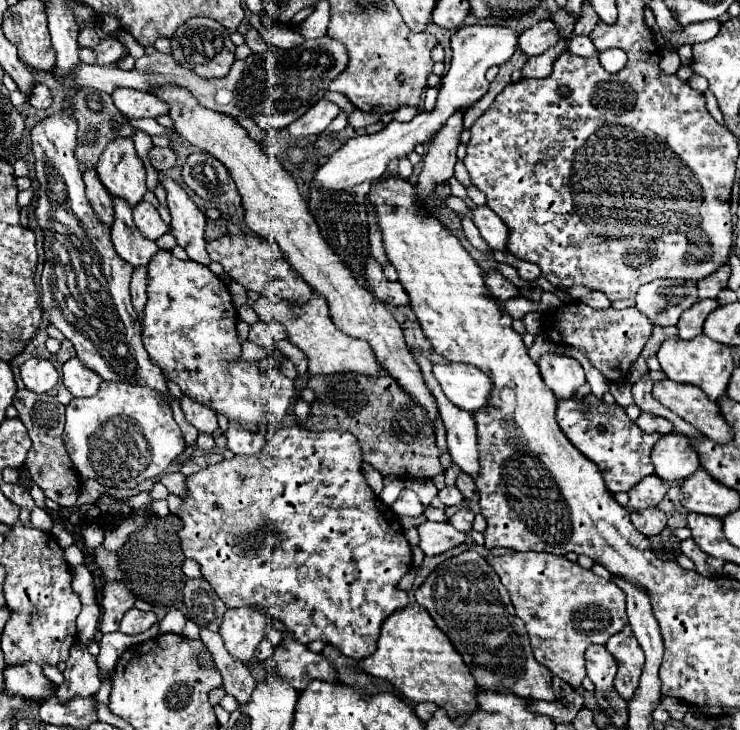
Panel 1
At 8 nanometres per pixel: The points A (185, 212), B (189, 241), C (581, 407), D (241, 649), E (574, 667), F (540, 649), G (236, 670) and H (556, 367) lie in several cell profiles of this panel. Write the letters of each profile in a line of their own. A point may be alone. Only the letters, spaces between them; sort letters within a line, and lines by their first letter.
A B
C
D
E F
G
H

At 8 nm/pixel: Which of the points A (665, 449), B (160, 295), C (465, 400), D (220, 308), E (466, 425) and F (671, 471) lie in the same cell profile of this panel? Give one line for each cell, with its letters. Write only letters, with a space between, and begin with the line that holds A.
A F
B D
C
E

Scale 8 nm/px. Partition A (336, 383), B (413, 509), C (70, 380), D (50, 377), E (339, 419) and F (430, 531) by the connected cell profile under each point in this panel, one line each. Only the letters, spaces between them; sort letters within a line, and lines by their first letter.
A E
B
C
D
F

